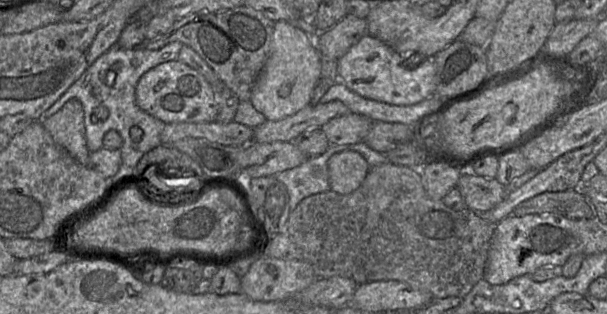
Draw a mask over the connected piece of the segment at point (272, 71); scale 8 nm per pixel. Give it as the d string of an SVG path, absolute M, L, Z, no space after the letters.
M286 20L275 22L268 59L252 89L251 102L267 120L280 120L310 104L314 86L320 78L321 57L308 34Z

